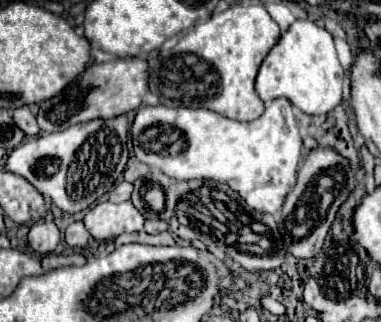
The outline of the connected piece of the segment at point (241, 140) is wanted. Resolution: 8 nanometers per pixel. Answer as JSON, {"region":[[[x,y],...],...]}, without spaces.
{"region":[[[273,99],[267,103],[263,115],[255,121],[239,123],[229,117],[223,117],[215,111],[209,109],[189,109],[189,107],[165,107],[165,105],[155,105],[155,107],[139,107],[133,127],[133,151],[141,163],[147,163],[151,167],[159,167],[165,175],[181,181],[189,179],[209,179],[217,183],[229,185],[233,191],[237,191],[245,203],[259,211],[259,213],[279,213],[287,193],[293,189],[293,183],[297,179],[297,167],[301,161],[301,149],[303,149],[303,139],[299,133],[299,123],[293,115],[293,107],[287,99]]]}

